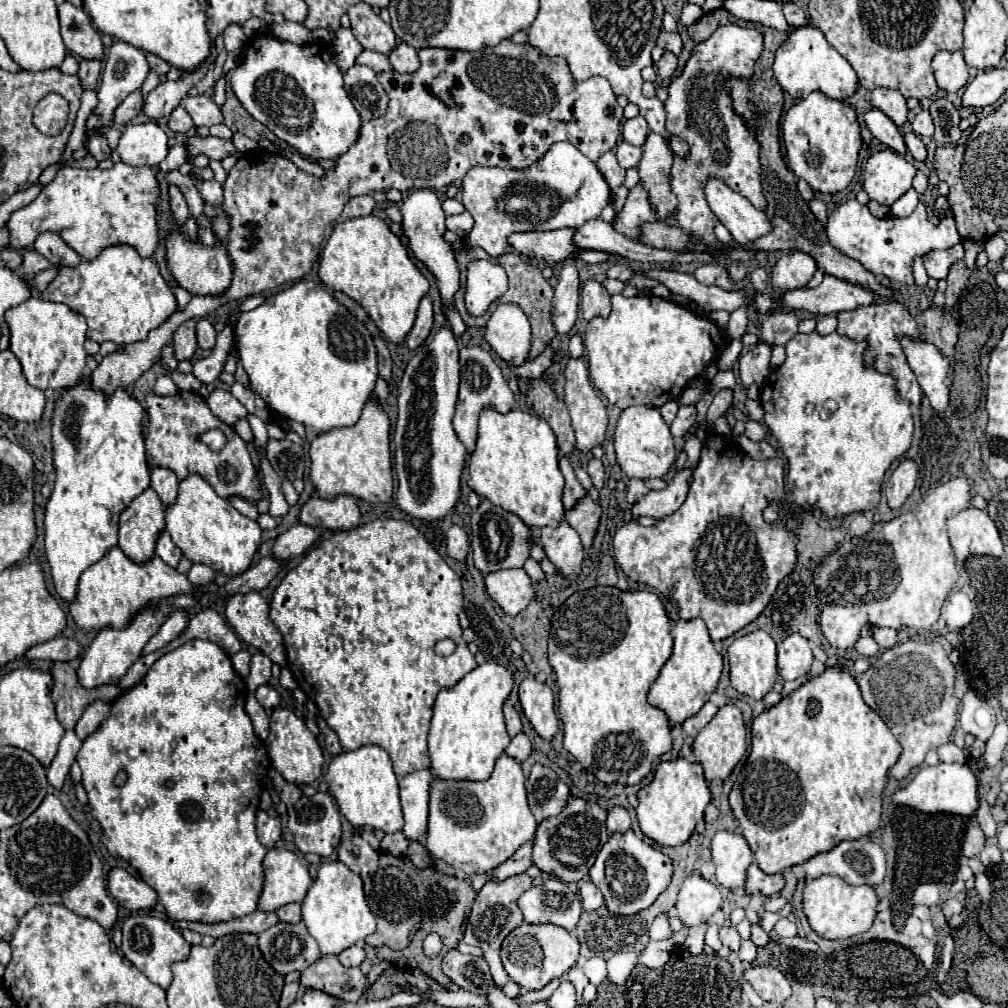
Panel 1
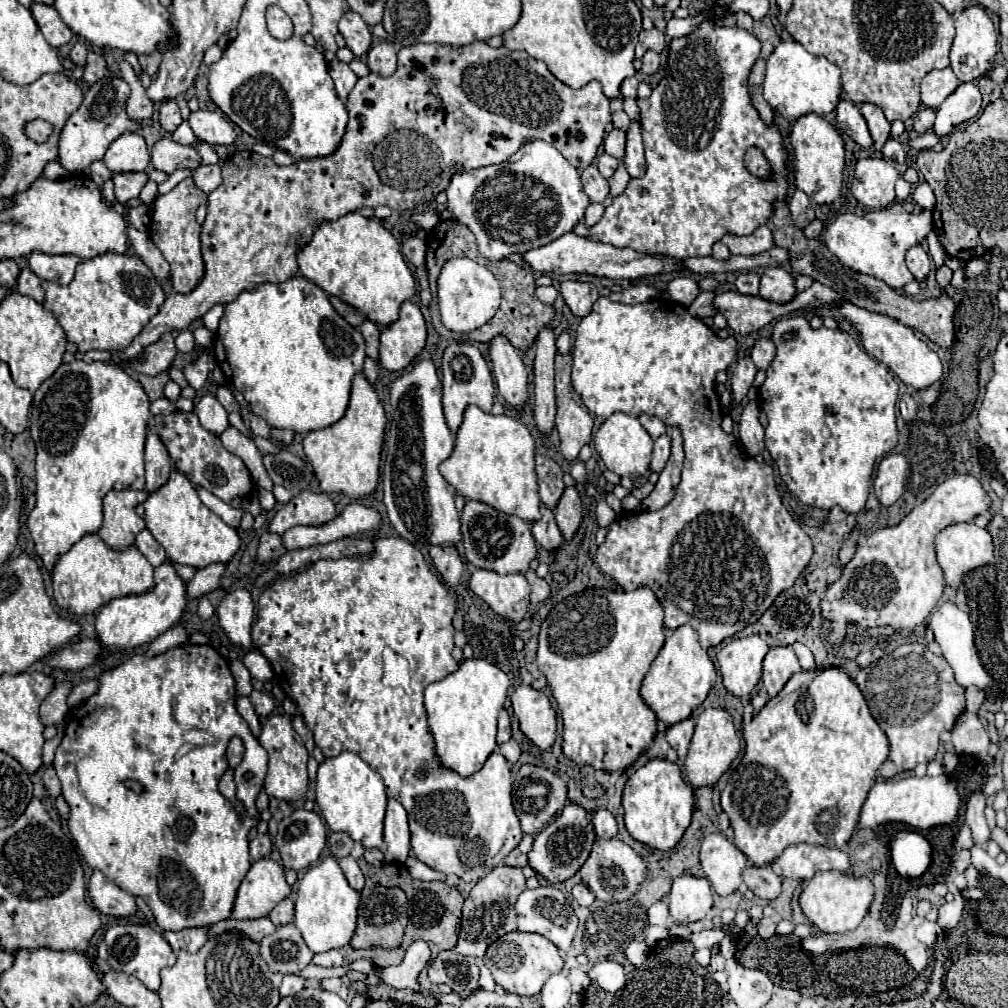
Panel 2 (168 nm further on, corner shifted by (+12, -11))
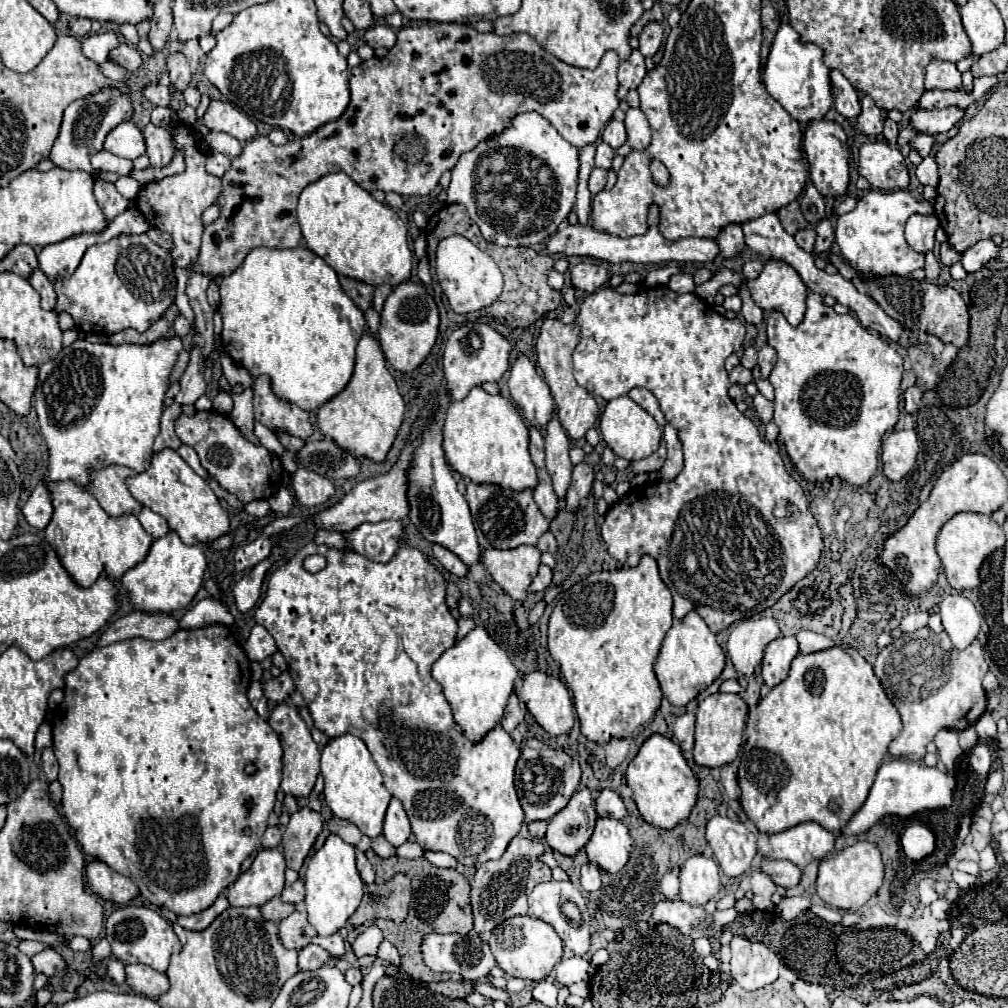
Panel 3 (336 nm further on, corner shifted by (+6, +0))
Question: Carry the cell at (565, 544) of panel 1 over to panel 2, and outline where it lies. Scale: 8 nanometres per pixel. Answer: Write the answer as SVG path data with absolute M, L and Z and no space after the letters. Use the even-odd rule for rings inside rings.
M542 503L540 505L540 513L542 513L542 517L532 523L532 535L536 537L536 543L542 549L554 551L554 549L560 547L560 543L564 541L564 537L562 537L558 525L556 525L554 511Z

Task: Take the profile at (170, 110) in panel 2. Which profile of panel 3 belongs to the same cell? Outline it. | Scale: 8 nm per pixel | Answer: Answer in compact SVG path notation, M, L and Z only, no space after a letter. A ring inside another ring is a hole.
M174 54L170 60L168 60L168 74L170 74L170 80L172 80L172 86L176 92L184 92L190 84L190 64L188 60L184 58L184 54Z

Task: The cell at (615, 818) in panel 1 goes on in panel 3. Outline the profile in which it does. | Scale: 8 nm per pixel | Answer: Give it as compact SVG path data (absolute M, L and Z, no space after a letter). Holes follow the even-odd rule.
M602 790L596 796L596 812L600 818L626 818L626 808L622 798L614 790Z

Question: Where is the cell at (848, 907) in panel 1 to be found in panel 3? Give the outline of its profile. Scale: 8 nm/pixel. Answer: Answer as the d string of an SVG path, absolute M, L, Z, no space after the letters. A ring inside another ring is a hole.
M856 842L854 846L836 852L820 862L816 878L816 894L832 908L840 910L860 910L882 886L884 864L880 850L872 842Z

